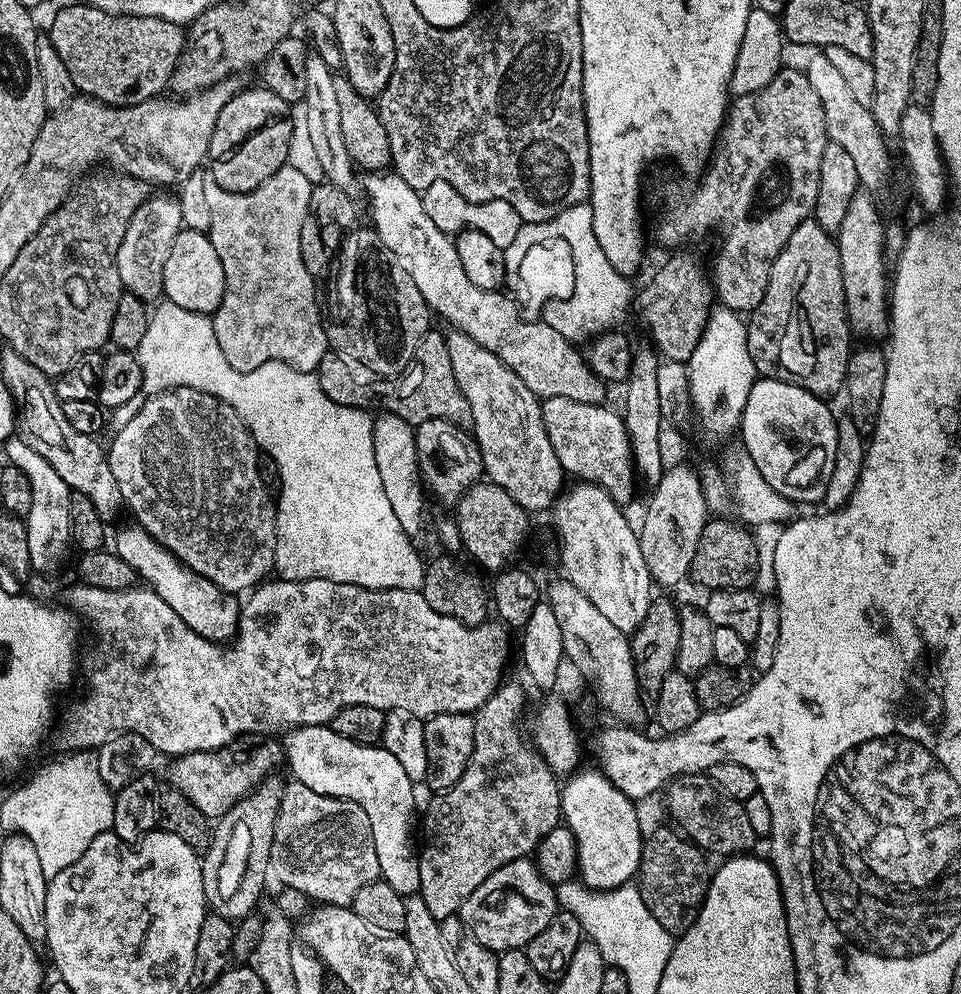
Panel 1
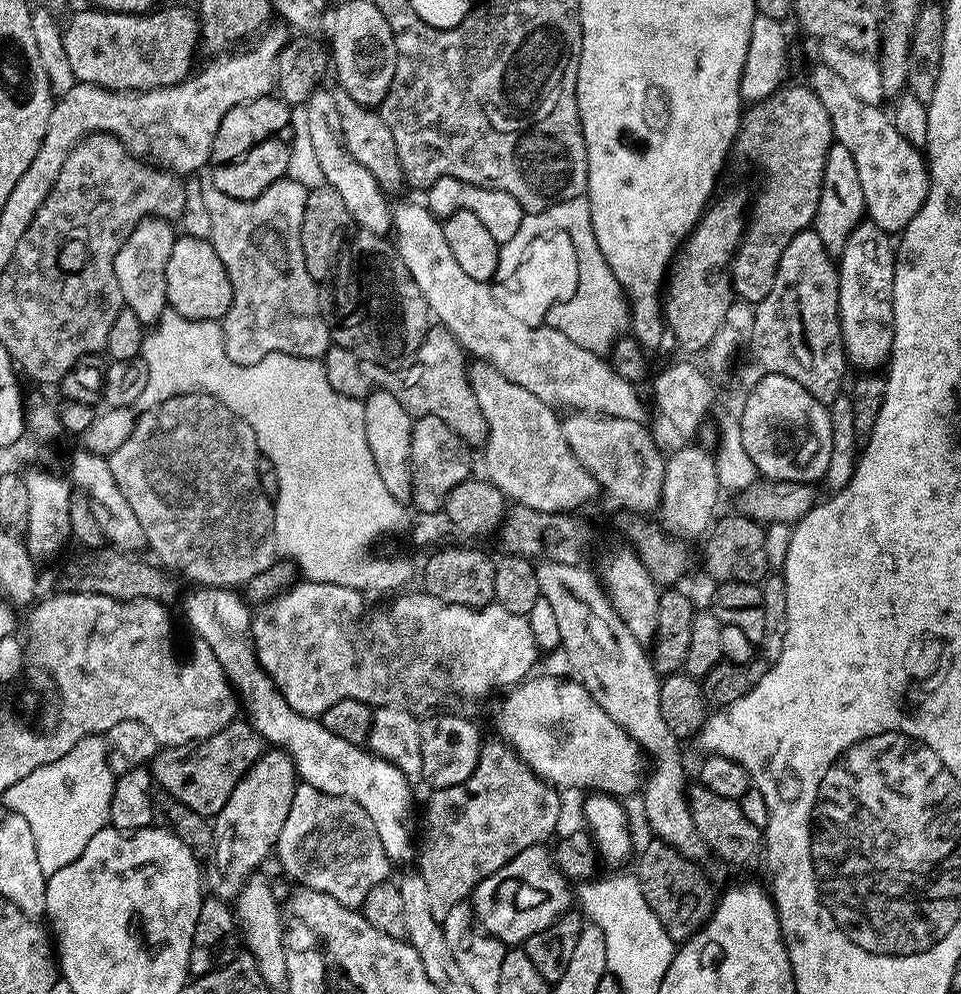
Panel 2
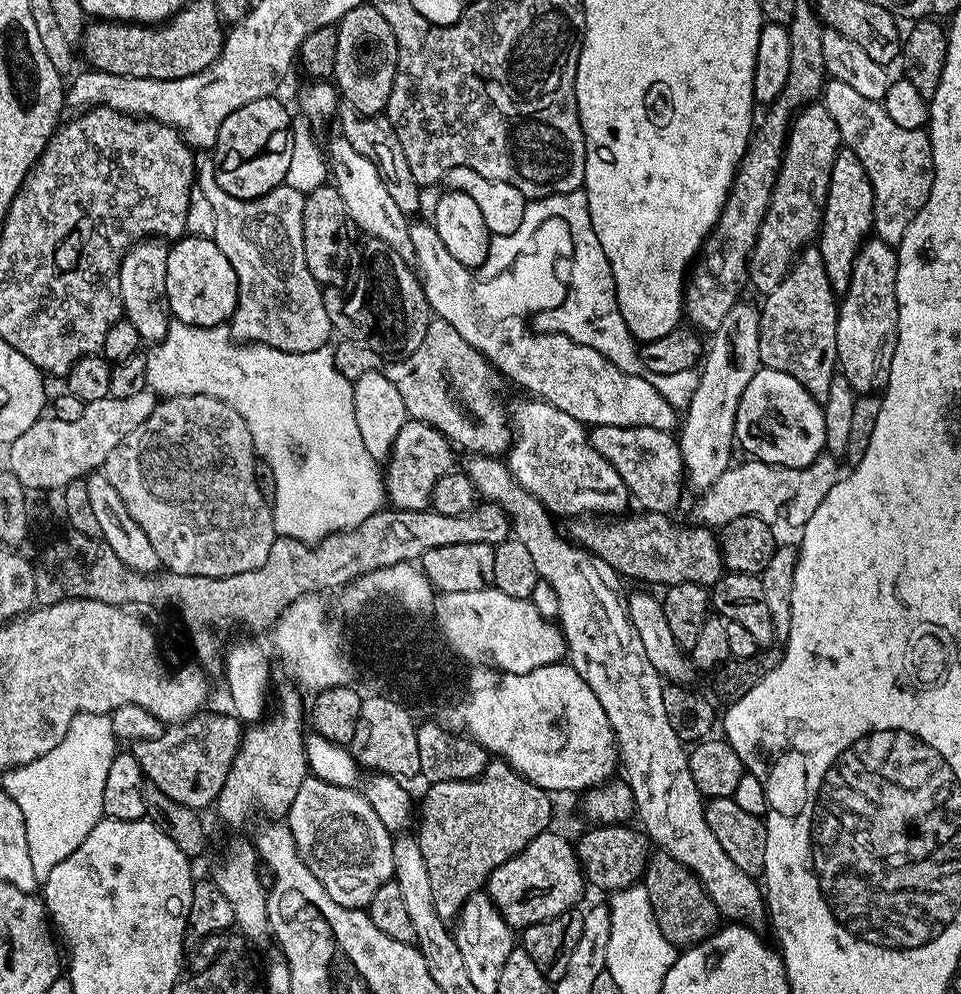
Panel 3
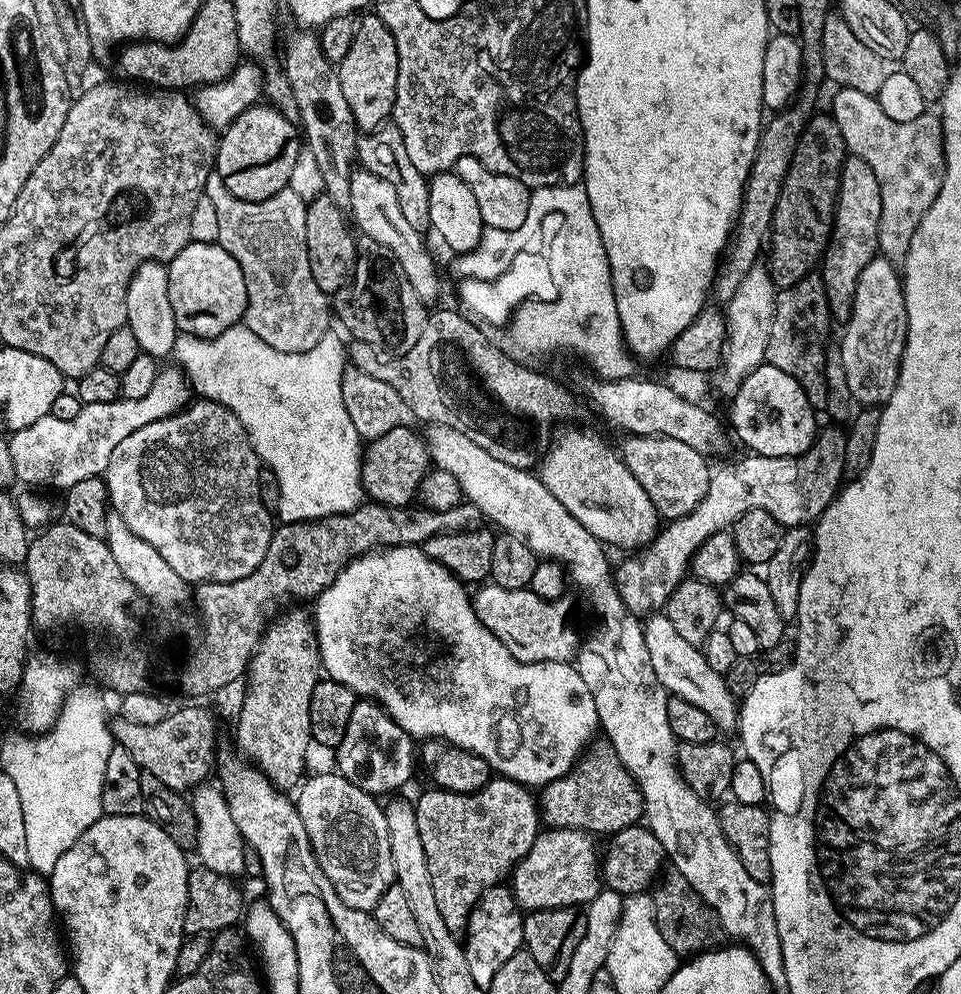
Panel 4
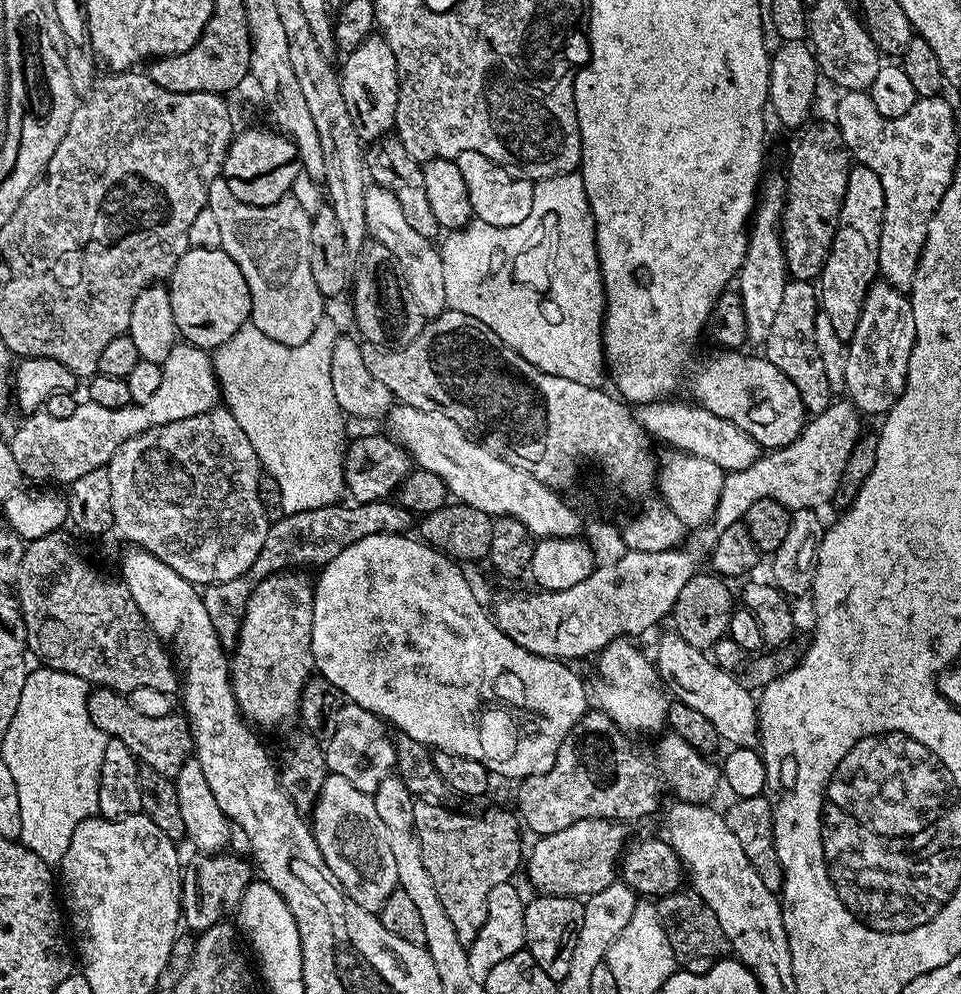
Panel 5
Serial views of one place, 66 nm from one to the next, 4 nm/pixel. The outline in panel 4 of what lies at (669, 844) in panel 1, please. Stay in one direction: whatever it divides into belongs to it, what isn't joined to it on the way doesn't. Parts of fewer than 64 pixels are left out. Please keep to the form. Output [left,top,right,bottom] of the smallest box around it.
[651,871,726,958]

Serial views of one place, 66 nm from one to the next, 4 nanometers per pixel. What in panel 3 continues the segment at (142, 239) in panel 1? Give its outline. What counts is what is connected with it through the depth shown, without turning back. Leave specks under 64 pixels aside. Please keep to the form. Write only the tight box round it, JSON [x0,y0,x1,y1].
[120,242,170,342]

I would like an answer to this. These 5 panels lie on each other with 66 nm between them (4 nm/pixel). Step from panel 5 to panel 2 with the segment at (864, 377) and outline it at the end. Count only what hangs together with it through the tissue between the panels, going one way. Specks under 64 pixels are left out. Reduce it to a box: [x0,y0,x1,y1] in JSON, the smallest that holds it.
[838,222,896,374]

